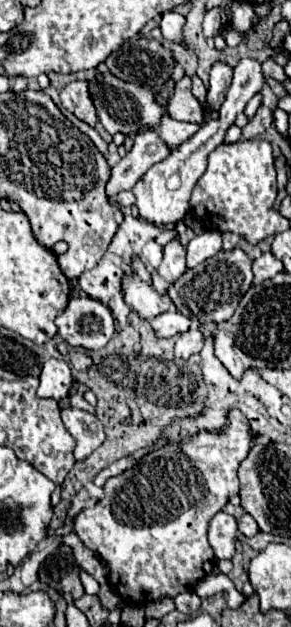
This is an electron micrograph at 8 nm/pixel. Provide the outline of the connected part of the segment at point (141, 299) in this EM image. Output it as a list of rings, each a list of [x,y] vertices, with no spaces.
[[[132,258],[132,270],[122,276],[122,294],[126,304],[146,320],[168,312],[170,308],[170,302],[154,290],[152,278],[140,258]]]

